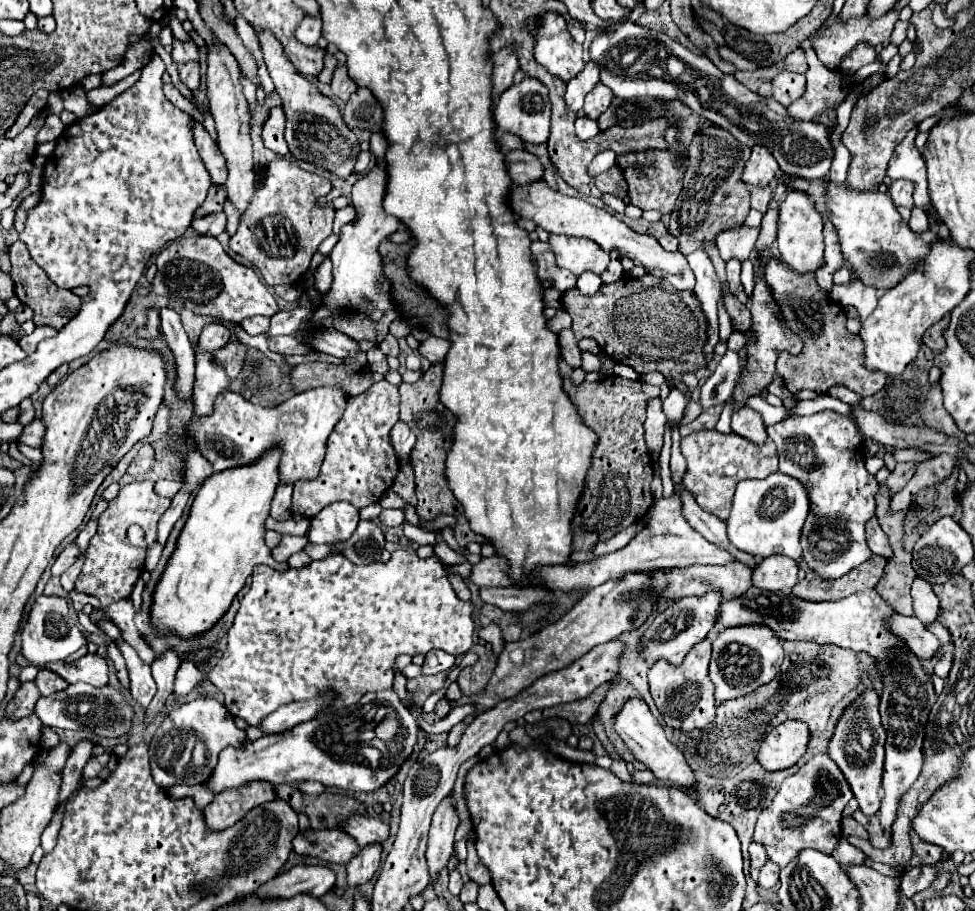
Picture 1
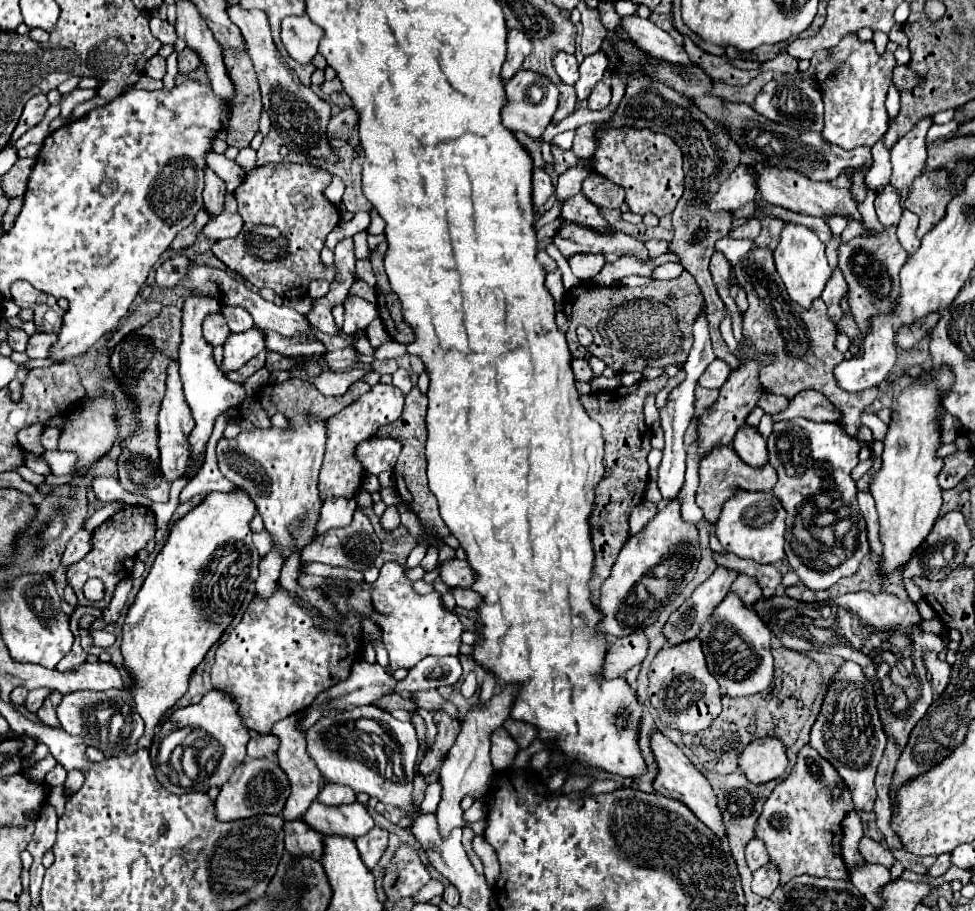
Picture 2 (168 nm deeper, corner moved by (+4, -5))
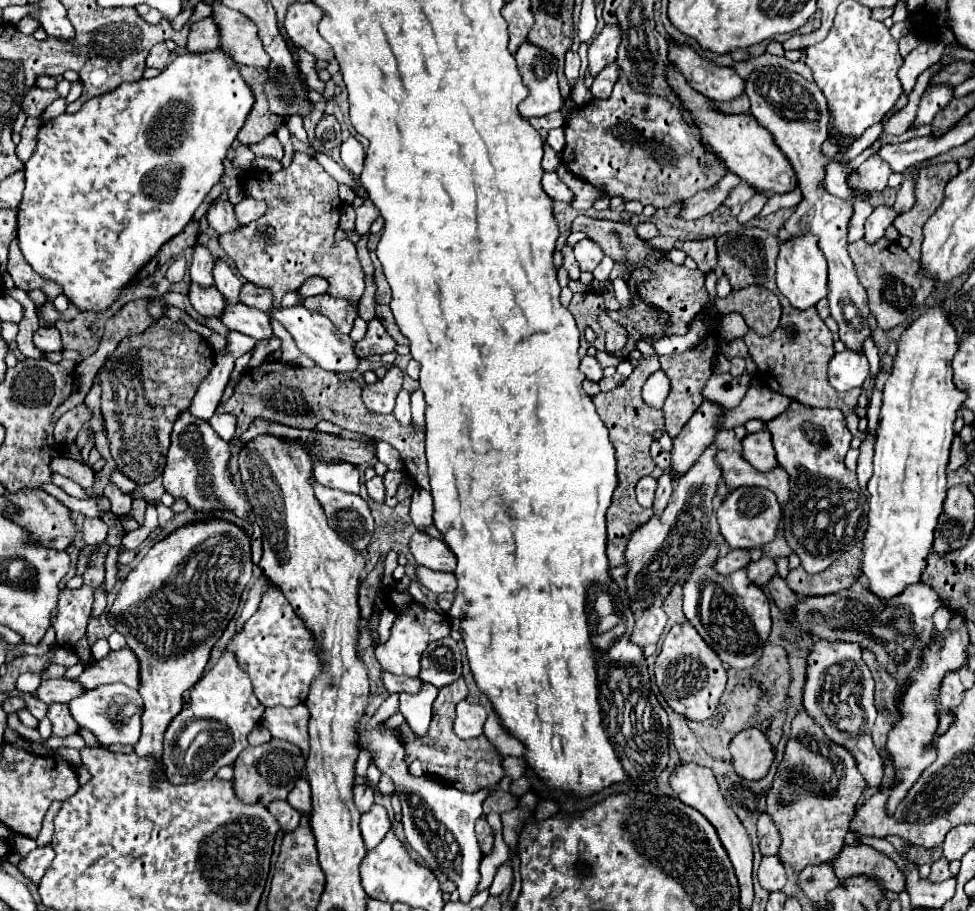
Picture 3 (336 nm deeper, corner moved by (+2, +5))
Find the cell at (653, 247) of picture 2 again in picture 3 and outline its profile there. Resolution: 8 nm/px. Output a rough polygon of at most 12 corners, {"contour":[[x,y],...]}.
{"contour":[[640,222],[636,234],[644,240],[658,236],[658,228],[652,222]]}

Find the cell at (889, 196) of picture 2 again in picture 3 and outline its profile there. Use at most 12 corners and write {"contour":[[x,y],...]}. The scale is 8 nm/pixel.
{"contour":[[878,206],[866,220],[868,244],[896,220],[892,206]]}

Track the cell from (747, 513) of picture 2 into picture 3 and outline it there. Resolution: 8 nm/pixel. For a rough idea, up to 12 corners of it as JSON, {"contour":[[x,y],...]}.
{"contour":[[764,488],[732,490],[716,510],[730,548],[776,536],[780,504]]}

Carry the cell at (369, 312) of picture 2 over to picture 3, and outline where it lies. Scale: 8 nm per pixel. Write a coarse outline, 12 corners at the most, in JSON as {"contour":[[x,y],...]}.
{"contour":[[294,152],[244,174],[262,218],[220,244],[272,308],[310,276],[358,306],[364,272],[334,240],[338,182]]}

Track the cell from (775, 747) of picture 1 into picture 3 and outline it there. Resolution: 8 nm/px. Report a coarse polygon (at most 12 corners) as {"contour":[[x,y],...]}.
{"contour":[[756,728],[730,742],[736,774],[764,778],[774,760],[768,738]]}

